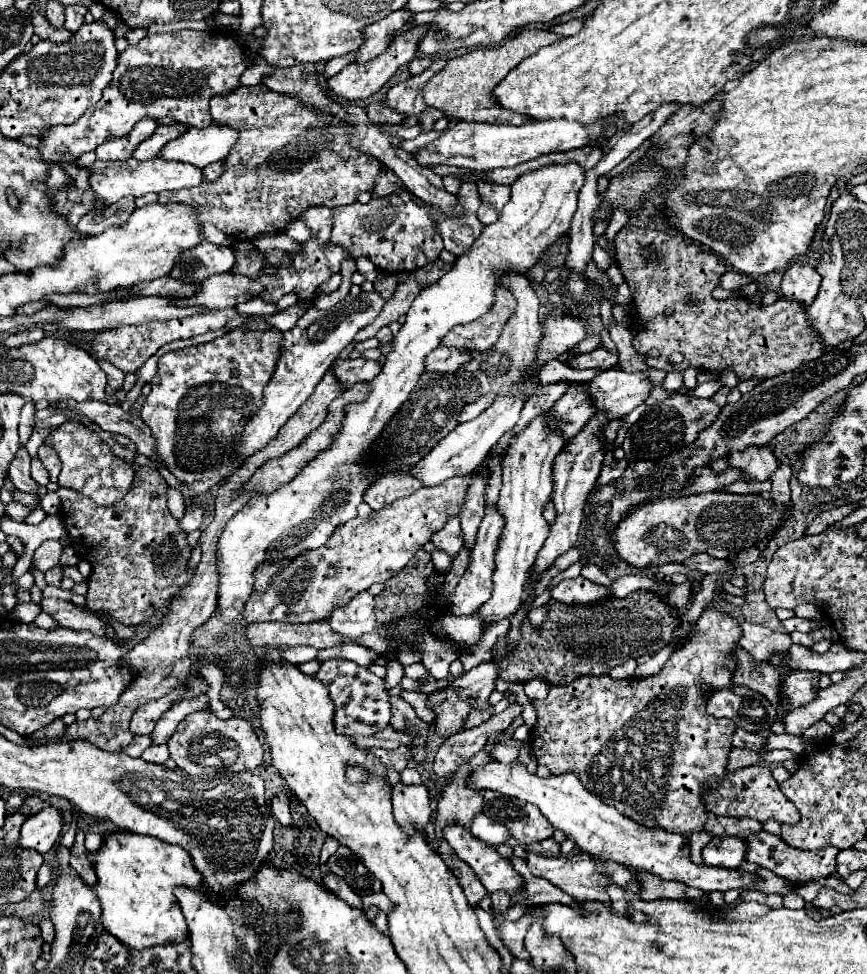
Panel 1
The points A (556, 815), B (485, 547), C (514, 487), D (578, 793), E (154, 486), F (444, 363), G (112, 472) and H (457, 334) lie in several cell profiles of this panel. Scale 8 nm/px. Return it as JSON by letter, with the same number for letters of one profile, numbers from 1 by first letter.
{"A":1,"B":2,"C":3,"D":1,"E":4,"F":5,"G":6,"H":7}

